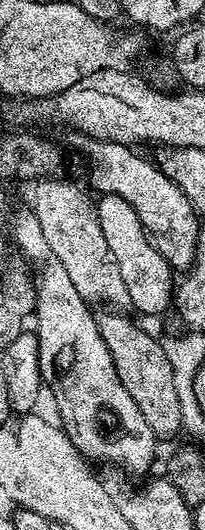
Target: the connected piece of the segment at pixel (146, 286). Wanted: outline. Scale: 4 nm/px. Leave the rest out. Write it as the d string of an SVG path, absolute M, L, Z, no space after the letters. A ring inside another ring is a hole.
M99 195L96 207L100 218L100 230L104 230L104 239L108 241L108 250L112 250L116 266L120 266L124 287L128 290L130 308L143 312L146 316L160 315L166 307L171 307L176 287L176 276L170 263L160 254L160 250L156 250L156 246L146 235L140 218L136 218L136 210L132 210L132 206L124 202L124 198Z

